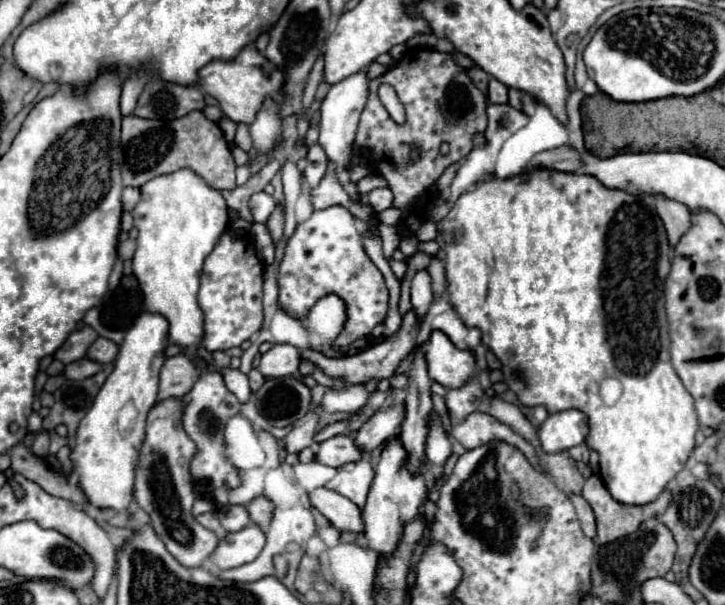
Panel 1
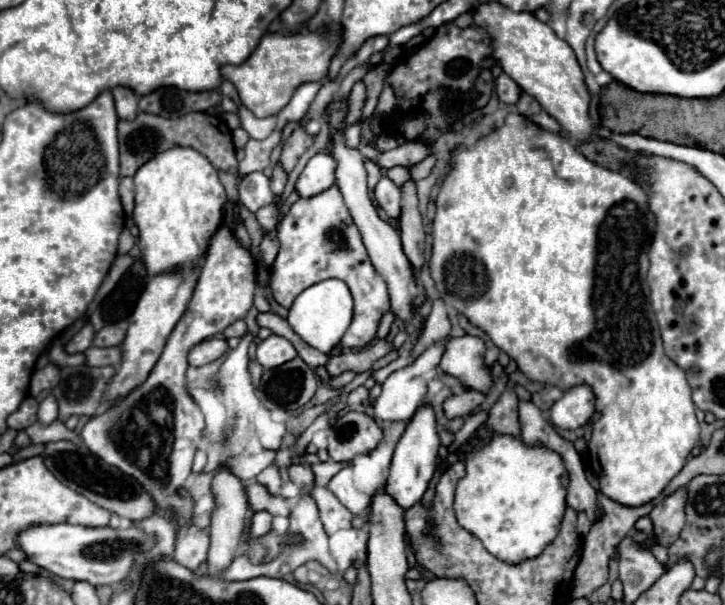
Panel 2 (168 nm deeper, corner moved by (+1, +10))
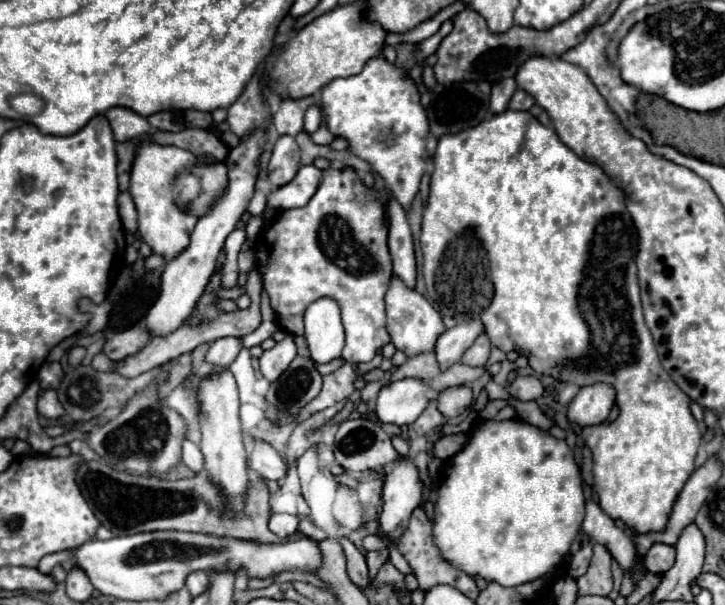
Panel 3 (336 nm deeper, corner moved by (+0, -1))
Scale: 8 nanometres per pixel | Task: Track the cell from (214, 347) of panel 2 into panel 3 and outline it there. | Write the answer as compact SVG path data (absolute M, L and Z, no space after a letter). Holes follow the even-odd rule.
M223 337L213 341L213 345L207 351L205 361L211 363L213 367L227 367L235 361L237 353L241 349L241 341L237 337Z

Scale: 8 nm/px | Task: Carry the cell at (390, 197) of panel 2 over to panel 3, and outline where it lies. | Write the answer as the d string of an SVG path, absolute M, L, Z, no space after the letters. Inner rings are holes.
M395 199L387 203L389 215L389 253L393 259L393 273L399 275L407 287L415 287L415 253L413 253L413 239L407 221L407 213Z

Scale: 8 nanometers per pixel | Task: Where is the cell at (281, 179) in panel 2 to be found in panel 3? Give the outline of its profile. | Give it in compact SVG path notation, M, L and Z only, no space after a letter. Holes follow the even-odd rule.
M283 135L275 143L271 161L267 165L269 181L273 183L275 189L283 187L297 175L297 169L299 169L299 147L293 137Z

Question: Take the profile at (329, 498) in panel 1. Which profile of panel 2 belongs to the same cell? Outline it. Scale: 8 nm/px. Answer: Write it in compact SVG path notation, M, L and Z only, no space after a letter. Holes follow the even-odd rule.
M290 464L286 468L286 472L288 472L288 476L290 476L290 480L294 484L304 486L304 488L306 486L314 486L314 474L312 474L310 466L306 466L306 464Z

